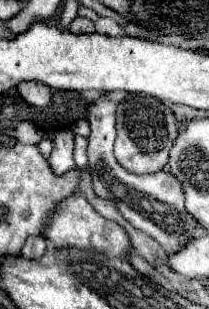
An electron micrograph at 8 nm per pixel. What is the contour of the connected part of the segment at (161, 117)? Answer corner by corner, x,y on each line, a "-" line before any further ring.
127,94
117,106
117,142
115,158
129,172
157,172
169,160
169,150
179,136
179,120
159,98
143,94

